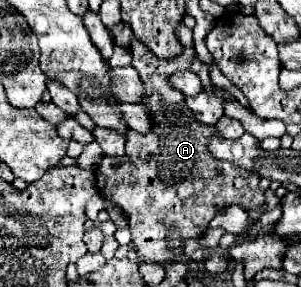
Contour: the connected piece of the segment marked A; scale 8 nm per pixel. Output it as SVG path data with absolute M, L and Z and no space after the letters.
M132 36L130 44L132 68L138 70L144 82L144 104L152 110L152 134L140 134L130 130L126 136L124 156L104 156L96 166L96 186L108 202L122 208L132 232L132 246L142 262L166 264L174 260L166 240L166 226L178 226L184 240L200 236L210 220L228 206L240 206L242 210L258 210L266 206L264 192L258 182L260 176L248 170L240 170L230 162L220 162L208 154L208 138L220 134L214 126L204 126L192 118L186 108L184 94L174 86L168 86L168 78L178 70L190 70L196 50L184 48L180 58L160 60L140 38Z

